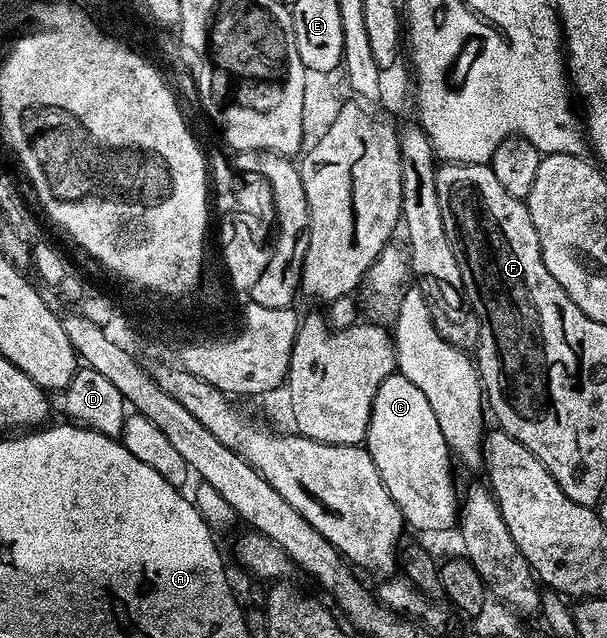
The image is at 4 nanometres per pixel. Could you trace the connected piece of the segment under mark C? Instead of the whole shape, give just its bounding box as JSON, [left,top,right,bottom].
[363,374,459,532]

